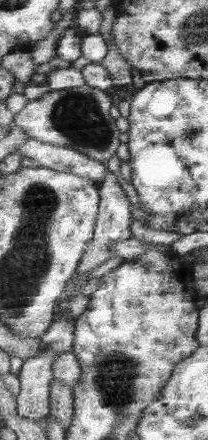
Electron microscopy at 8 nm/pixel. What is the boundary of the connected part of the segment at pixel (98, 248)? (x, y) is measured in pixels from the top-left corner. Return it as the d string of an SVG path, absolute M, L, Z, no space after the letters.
M106 168L106 175L103 182L99 184L100 188L100 214L96 223L96 230L94 231L94 238L88 245L88 250L85 252L82 261L78 267L78 278L76 278L76 283L86 279L88 274L95 270L100 264L103 264L106 260L113 258L113 253L111 253L111 248L115 246L116 242L127 240L133 237L133 232L131 232L131 224L133 224L133 218L138 214L134 213L134 208L129 202L129 196L127 192L121 188L117 176Z

